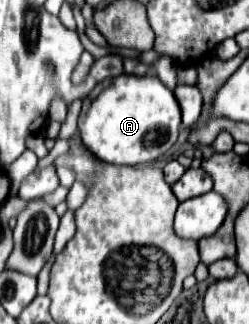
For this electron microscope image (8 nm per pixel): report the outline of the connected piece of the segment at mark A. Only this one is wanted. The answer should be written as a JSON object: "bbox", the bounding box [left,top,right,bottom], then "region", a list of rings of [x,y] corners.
{"bbox":[79,76,181,166],"region":[[[129,76],[105,80],[91,90],[79,116],[79,134],[89,152],[109,164],[137,166],[163,156],[177,140],[181,108],[173,92],[155,76]]]}

